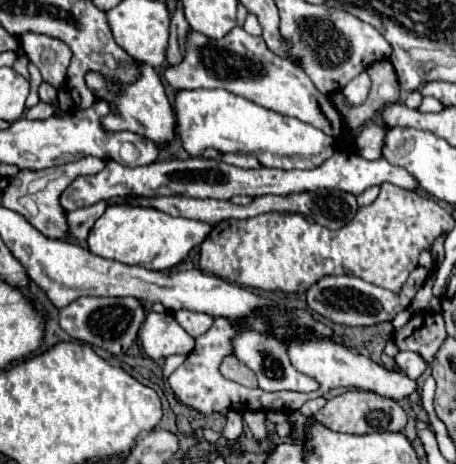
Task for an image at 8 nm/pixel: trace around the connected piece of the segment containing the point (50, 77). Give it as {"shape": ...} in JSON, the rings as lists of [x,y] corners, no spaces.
{"shape":[[[26,32],[18,36],[18,44],[24,50],[24,54],[38,66],[42,72],[42,78],[52,84],[54,88],[60,88],[66,80],[66,70],[72,58],[70,48],[52,36]]]}

